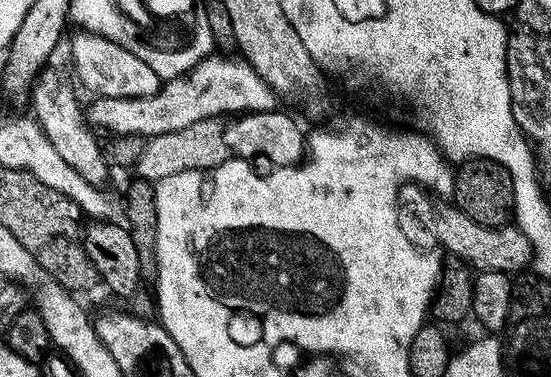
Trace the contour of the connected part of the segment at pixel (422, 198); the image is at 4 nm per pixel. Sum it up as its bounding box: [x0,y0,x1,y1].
[396,184,532,276]

